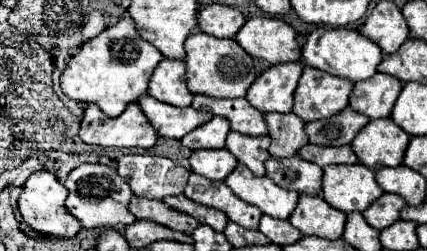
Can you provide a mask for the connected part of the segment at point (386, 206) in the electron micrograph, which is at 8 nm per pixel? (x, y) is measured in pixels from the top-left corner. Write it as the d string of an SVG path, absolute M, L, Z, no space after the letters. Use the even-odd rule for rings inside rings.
M384 193L380 199L376 199L376 203L372 203L366 211L364 211L364 219L378 231L386 229L388 225L396 223L400 217L400 209L404 207L404 199L392 193Z

